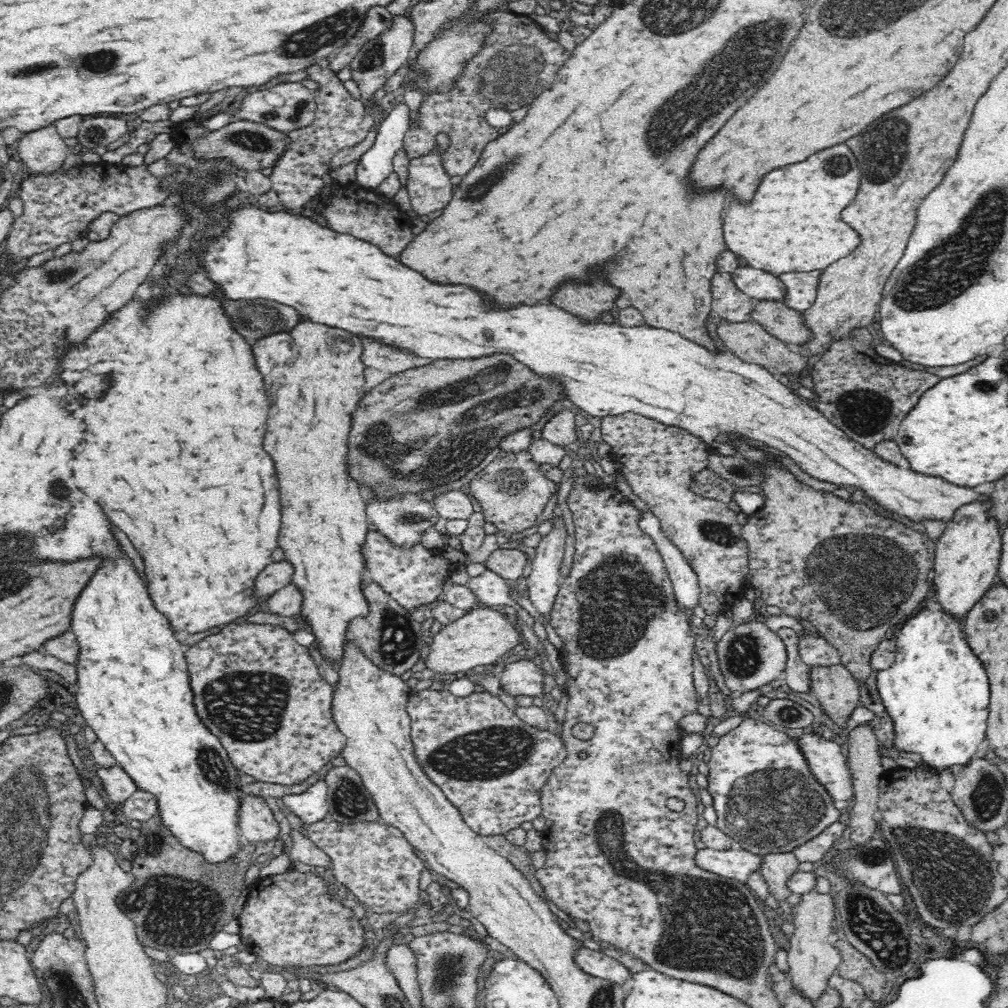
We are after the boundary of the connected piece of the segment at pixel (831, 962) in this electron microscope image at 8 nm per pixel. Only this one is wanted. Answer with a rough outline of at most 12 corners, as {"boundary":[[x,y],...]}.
{"boundary":[[815,888],[792,908],[792,983],[816,1000],[842,955],[836,903]]}

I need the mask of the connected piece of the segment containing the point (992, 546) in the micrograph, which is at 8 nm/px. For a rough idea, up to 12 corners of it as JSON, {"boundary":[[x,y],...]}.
{"boundary":[[986,504],[962,506],[935,544],[936,602],[963,622],[998,581]]}

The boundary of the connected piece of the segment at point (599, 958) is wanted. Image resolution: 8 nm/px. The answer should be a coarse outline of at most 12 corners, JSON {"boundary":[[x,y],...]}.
{"boundary":[[582,945],[573,959],[584,974],[624,984],[631,976],[613,953]]}

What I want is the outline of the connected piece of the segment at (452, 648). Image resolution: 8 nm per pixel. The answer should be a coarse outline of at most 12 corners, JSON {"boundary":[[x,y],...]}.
{"boundary":[[480,606],[432,638],[436,674],[494,664],[518,644],[508,616]]}

